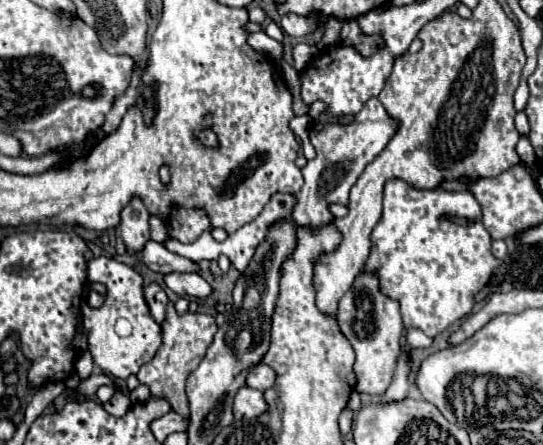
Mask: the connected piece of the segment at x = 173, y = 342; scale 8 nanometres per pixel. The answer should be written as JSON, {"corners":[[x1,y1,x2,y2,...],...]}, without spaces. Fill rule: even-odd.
{"corners":[[169,301,167,315,165,315,165,321,161,323,161,329,163,329,163,347,153,357,153,361,143,365,143,369,137,373,137,379,139,379,139,383,143,383,151,389,151,397,165,397,169,401,171,409,175,413,179,413,183,419,187,419,189,403,187,403,187,395,185,395,185,379,205,357,205,351,217,331,217,323,215,323,215,317,205,315,205,313,187,311,183,315,179,315,173,307,173,301]]}

